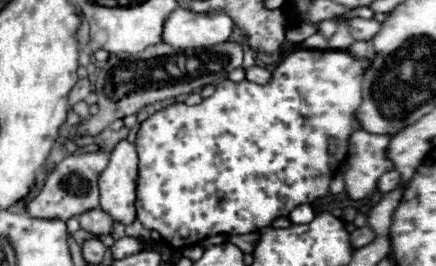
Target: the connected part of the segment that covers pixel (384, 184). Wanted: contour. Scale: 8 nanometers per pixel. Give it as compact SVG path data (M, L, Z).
M393 170L393 172L385 172L385 176L381 176L381 180L379 180L379 192L381 192L381 194L387 194L387 192L395 190L397 186L399 186L397 170Z

